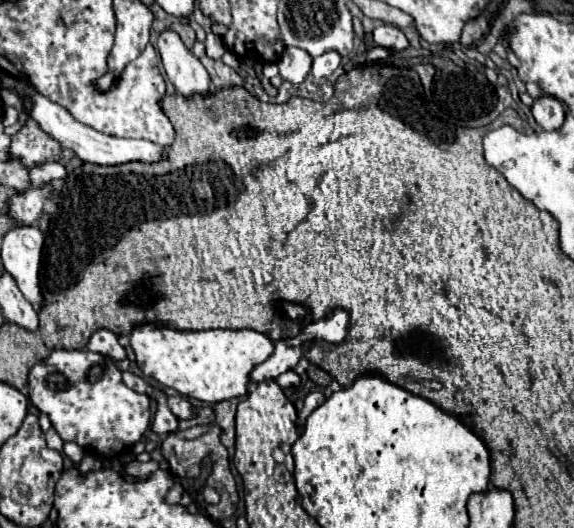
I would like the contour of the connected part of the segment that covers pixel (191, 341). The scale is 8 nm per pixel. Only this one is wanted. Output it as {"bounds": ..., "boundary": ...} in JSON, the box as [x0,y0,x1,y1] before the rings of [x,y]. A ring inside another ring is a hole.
{"bounds":[131,324,275,404],"boundary":[[[143,324],[135,326],[131,332],[131,348],[145,378],[153,378],[161,386],[173,388],[183,396],[215,404],[245,396],[251,384],[253,368],[273,354],[275,342],[267,334],[251,328],[183,332],[165,326]]]}

